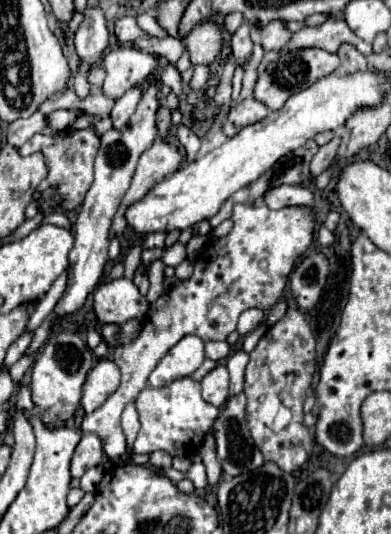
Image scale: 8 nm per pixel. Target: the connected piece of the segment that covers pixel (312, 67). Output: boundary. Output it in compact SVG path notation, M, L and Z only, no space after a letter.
M310 47L310 49L296 49L296 51L288 51L286 55L282 55L278 61L270 63L256 81L254 87L254 99L258 99L260 103L264 103L268 109L280 109L290 95L304 91L306 87L310 87L312 83L316 83L318 79L334 73L340 69L340 59L338 55L332 55L324 49L318 47Z

